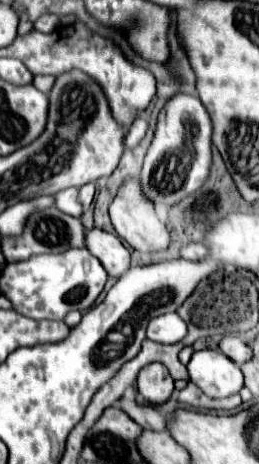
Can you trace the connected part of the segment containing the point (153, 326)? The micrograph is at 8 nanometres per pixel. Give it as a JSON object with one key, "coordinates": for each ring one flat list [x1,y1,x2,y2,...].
{"coordinates":[[162,314,162,316,150,320,146,334,154,342,176,344,188,334,188,326,178,314]]}

